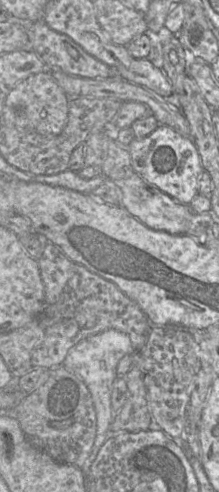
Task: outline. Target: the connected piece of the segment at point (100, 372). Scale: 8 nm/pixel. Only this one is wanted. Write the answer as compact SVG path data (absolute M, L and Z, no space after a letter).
M108 329L81 340L69 351L63 362L63 366L76 375L88 388L96 413L95 441L89 456L80 468L84 476L88 473L100 448L110 435L110 424L116 414L111 407L111 393L114 382L118 378L117 365L124 356L134 353L134 347L127 334L116 329Z

